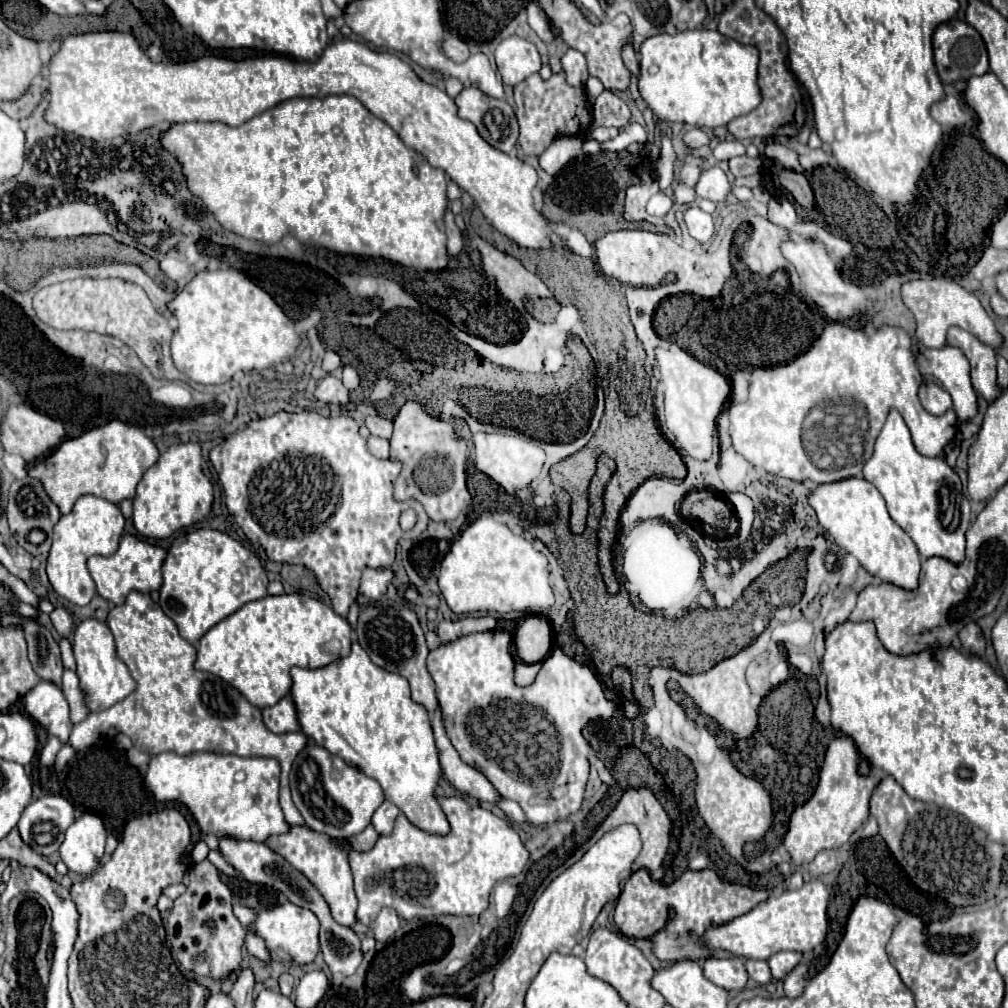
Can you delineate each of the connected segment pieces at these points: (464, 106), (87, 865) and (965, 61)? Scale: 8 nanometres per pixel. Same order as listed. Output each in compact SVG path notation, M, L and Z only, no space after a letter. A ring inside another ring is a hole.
M463 88L455 96L459 116L473 122L485 142L501 152L511 152L517 144L519 128L511 106L505 100L491 98L479 88Z
M83 812L67 828L65 840L59 848L61 860L77 874L91 874L103 856L107 830L99 816Z
M957 18L937 26L933 34L933 52L935 52L935 66L943 82L955 82L955 80L961 80L963 76L967 80L971 76L981 76L989 70L987 50L985 50L981 34L973 26Z

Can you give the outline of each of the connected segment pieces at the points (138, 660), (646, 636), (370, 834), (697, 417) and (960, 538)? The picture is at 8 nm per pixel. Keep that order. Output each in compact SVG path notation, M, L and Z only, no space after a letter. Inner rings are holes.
M129 592L127 600L115 608L109 610L107 614L107 626L111 628L115 636L115 648L117 648L117 658L125 662L129 668L133 680L137 682L137 690L119 700L115 706L101 710L97 714L89 714L83 722L73 726L69 744L75 750L85 750L95 744L95 740L107 732L107 728L115 726L119 732L127 734L133 744L151 756L161 754L165 750L173 750L177 754L189 754L197 750L217 750L225 754L237 754L237 756L271 756L277 758L281 764L279 804L285 820L291 824L303 824L300 812L292 801L289 787L289 774L293 758L299 754L299 750L305 746L307 736L297 730L297 732L285 732L285 734L273 734L265 728L261 720L261 710L245 700L241 692L237 692L233 686L229 686L225 680L221 680L215 674L209 672L199 672L193 668L195 662L195 648L189 644L177 630L177 624L163 614L161 606L151 600L149 594L143 592Z
M601 454L597 458L597 470L589 484L589 516L587 516L587 528L583 534L573 534L569 528L563 526L551 526L547 524L533 524L537 528L537 538L555 554L559 566L563 568L565 580L569 584L571 600L575 602L573 612L573 624L575 632L581 638L581 642L587 646L591 654L591 660L595 664L595 672L606 688L614 688L611 683L611 672L615 666L627 666L633 678L633 692L635 700L649 708L653 704L651 690L647 686L647 674L653 666L675 666L677 670L685 674L699 674L721 662L721 658L729 658L737 654L741 648L751 644L769 624L771 612L777 606L785 604L797 604L803 594L805 586L805 558L807 548L793 550L787 558L771 564L759 578L751 582L751 586L743 592L743 596L731 606L731 608L697 608L697 612L689 610L681 618L667 620L661 614L655 612L643 612L637 610L629 602L627 592L609 594L599 566L597 566L597 526L601 516L601 494L615 470L615 462Z
M369 824L363 832L359 832L359 834L355 834L355 836L351 836L349 838L349 842L351 842L351 846L355 848L355 850L361 850L361 852L365 852L365 850L371 850L373 848L373 844L377 842L377 832L375 832L375 828Z
M683 348L655 350L659 366L659 382L665 390L665 422L675 434L681 448L697 460L707 460L711 456L711 438L715 434L717 416L729 396L731 386L727 380L711 366L699 362L695 356L687 354Z
M891 408L881 434L875 440L871 458L863 466L863 478L877 486L887 502L891 518L911 536L923 558L933 554L961 562L965 556L965 532L969 528L969 500L963 494L959 474L941 456L923 456L911 438L901 414ZM939 488L951 488L951 500L945 500L945 512L941 512Z

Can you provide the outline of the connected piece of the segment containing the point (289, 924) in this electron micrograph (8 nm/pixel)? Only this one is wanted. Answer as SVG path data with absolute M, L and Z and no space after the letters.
M285 902L283 906L275 906L269 910L263 910L257 914L257 920L249 926L253 932L257 932L261 938L265 938L273 958L287 960L293 964L311 964L315 956L319 954L319 918L309 910L295 906L291 902Z

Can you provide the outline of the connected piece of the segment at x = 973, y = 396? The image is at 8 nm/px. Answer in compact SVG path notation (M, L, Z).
M913 338L913 344L911 344L911 352L915 356L915 362L917 362L917 368L923 376L923 380L927 382L933 382L941 388L945 388L951 398L953 398L953 408L957 412L957 416L961 420L969 420L977 414L977 392L975 388L971 386L971 378L969 378L969 362L965 358L965 354L955 348L955 346L943 346L943 348L927 348L927 346L921 346L915 338Z

